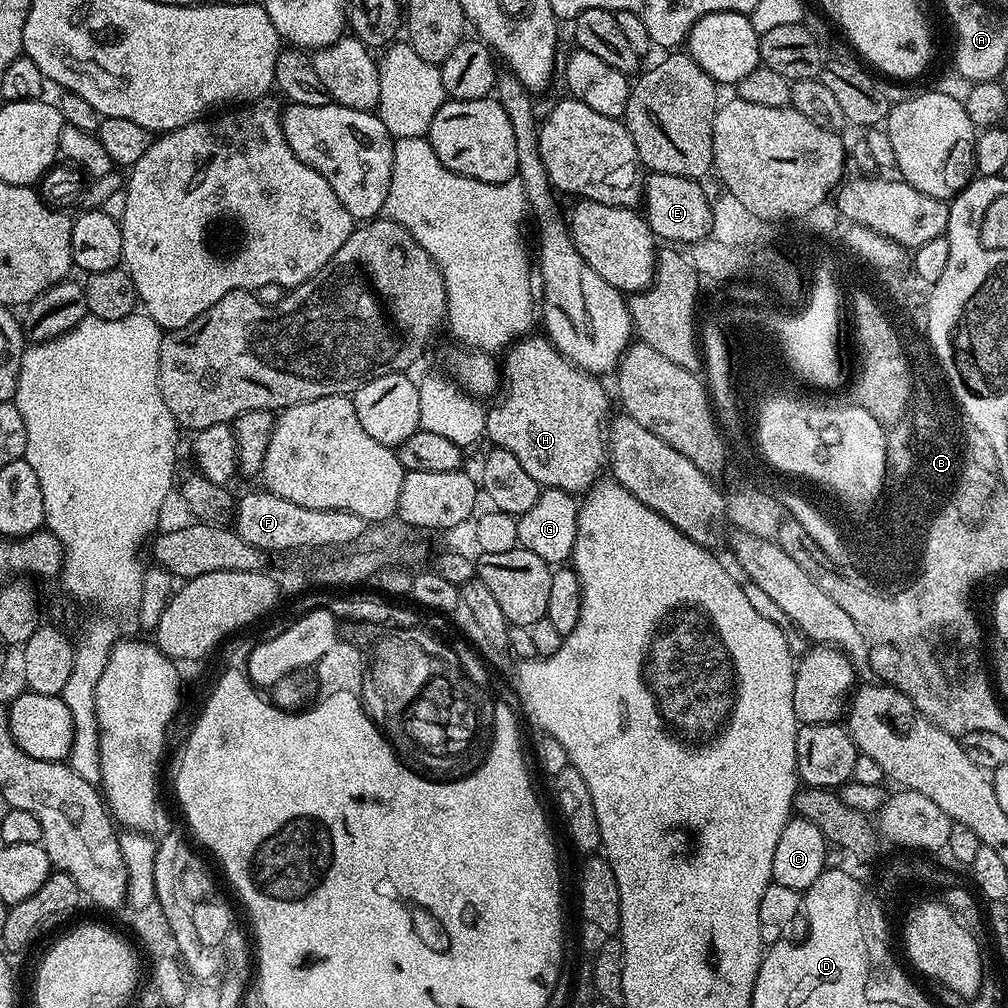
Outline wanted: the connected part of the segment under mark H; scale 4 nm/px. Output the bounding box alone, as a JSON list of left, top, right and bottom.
[484,334,610,494]

